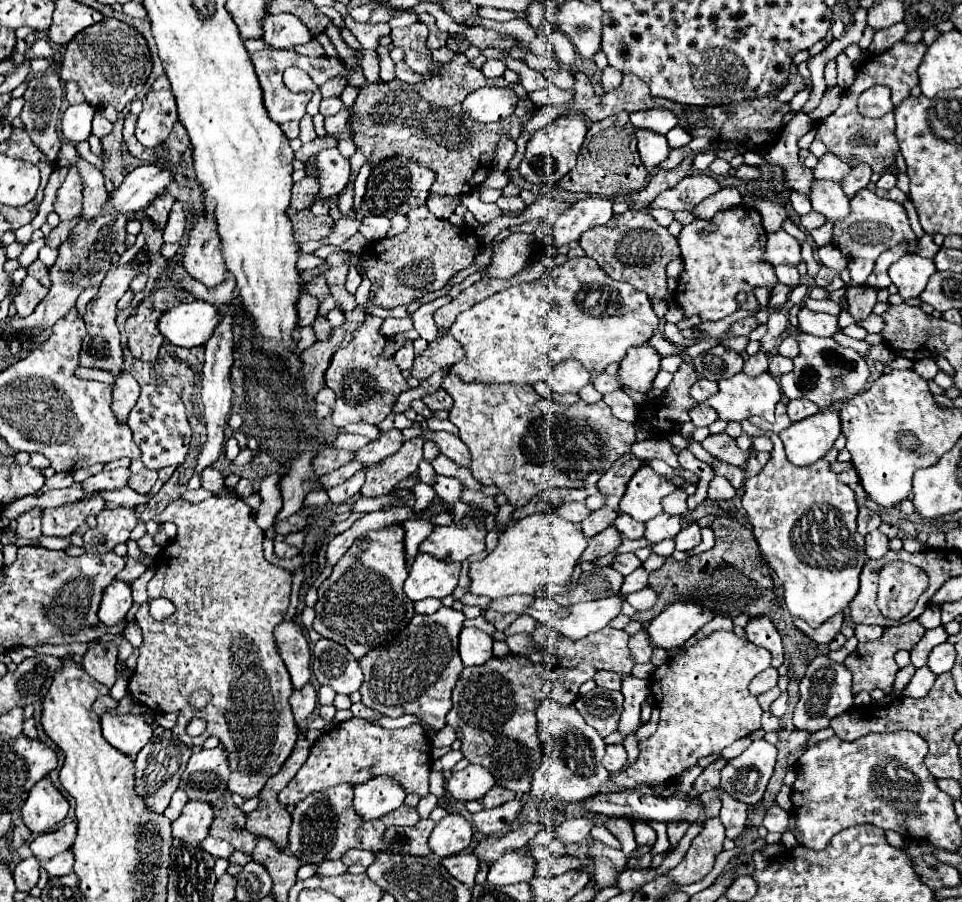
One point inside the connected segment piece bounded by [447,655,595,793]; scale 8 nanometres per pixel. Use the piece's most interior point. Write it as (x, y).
(494, 713)

